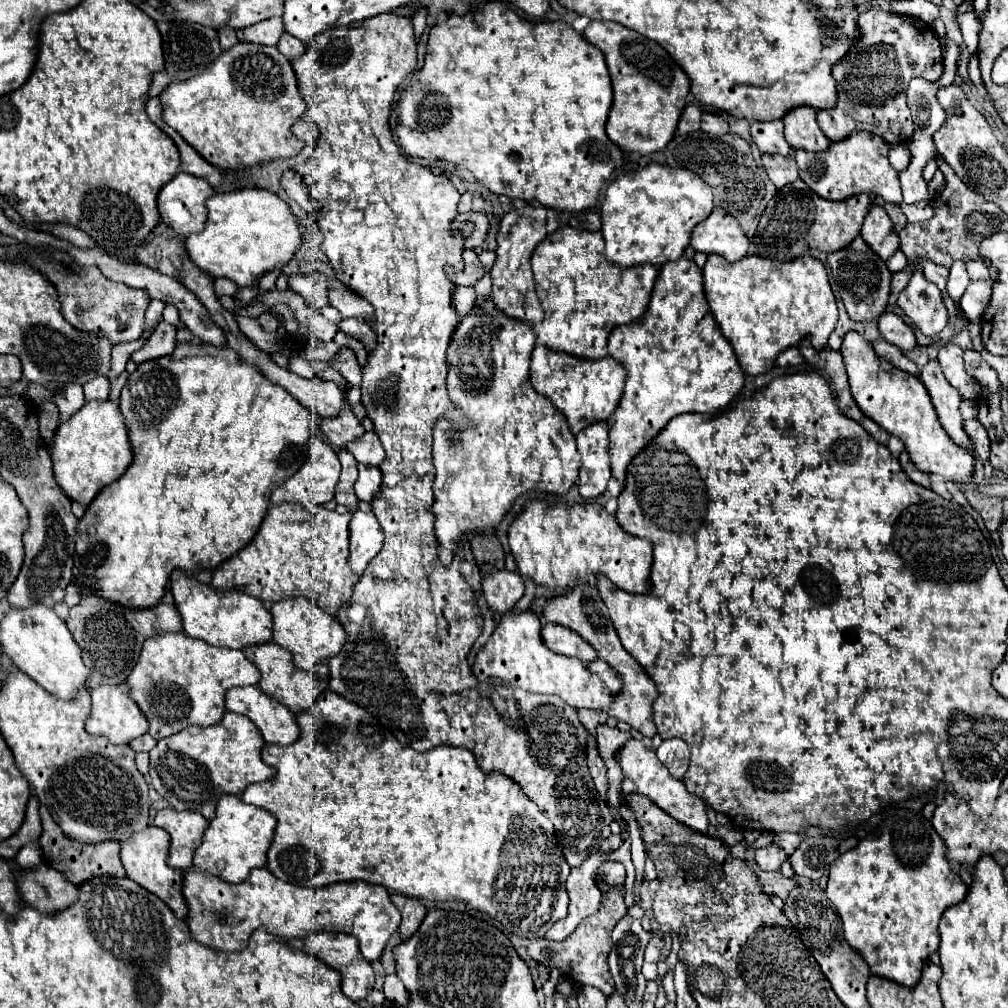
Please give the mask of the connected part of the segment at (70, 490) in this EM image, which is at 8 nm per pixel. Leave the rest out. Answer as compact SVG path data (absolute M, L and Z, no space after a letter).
M111 400L85 402L67 422L63 422L53 438L51 460L57 484L63 492L81 504L91 504L99 490L115 482L133 462L133 450L127 434L125 418L121 416L119 404Z

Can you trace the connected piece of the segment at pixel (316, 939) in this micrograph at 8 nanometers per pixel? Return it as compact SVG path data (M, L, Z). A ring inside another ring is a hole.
M317 932L311 934L307 938L307 952L313 954L315 958L319 958L321 962L325 962L327 966L335 968L337 972L341 972L342 992L354 1002L361 1002L369 996L369 992L373 990L375 984L375 974L371 964L361 956L359 952L359 942L355 936L351 934L343 934L343 932Z

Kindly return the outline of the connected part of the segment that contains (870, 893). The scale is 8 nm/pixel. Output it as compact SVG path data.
M897 808L893 816L887 816L881 826L869 832L859 844L841 854L829 868L827 898L835 904L841 920L845 940L861 956L865 956L871 974L879 974L889 980L897 980L903 986L915 986L921 978L923 960L939 948L939 918L945 908L959 904L967 894L967 884L959 874L951 870L947 860L947 848L931 822L917 810Z

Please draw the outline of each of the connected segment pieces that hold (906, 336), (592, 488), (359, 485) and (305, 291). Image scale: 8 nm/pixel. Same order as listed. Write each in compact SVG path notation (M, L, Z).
M883 312L881 318L877 320L877 324L879 324L881 336L883 336L887 342L895 344L899 350L909 352L909 350L913 350L913 348L917 346L917 344L915 344L915 334L913 334L913 330L911 330L897 314L893 314L893 312Z
M595 422L577 436L577 450L581 454L579 492L583 498L599 496L611 478L609 464L609 424Z
M359 464L359 478L355 482L357 498L363 502L371 502L373 496L377 496L377 492L381 490L381 480L383 480L383 476L377 466Z
M309 274L309 276L289 276L287 278L289 288L297 294L301 294L305 298L305 302L315 308L321 310L323 306L329 306L329 298L327 298L327 278L325 274Z

